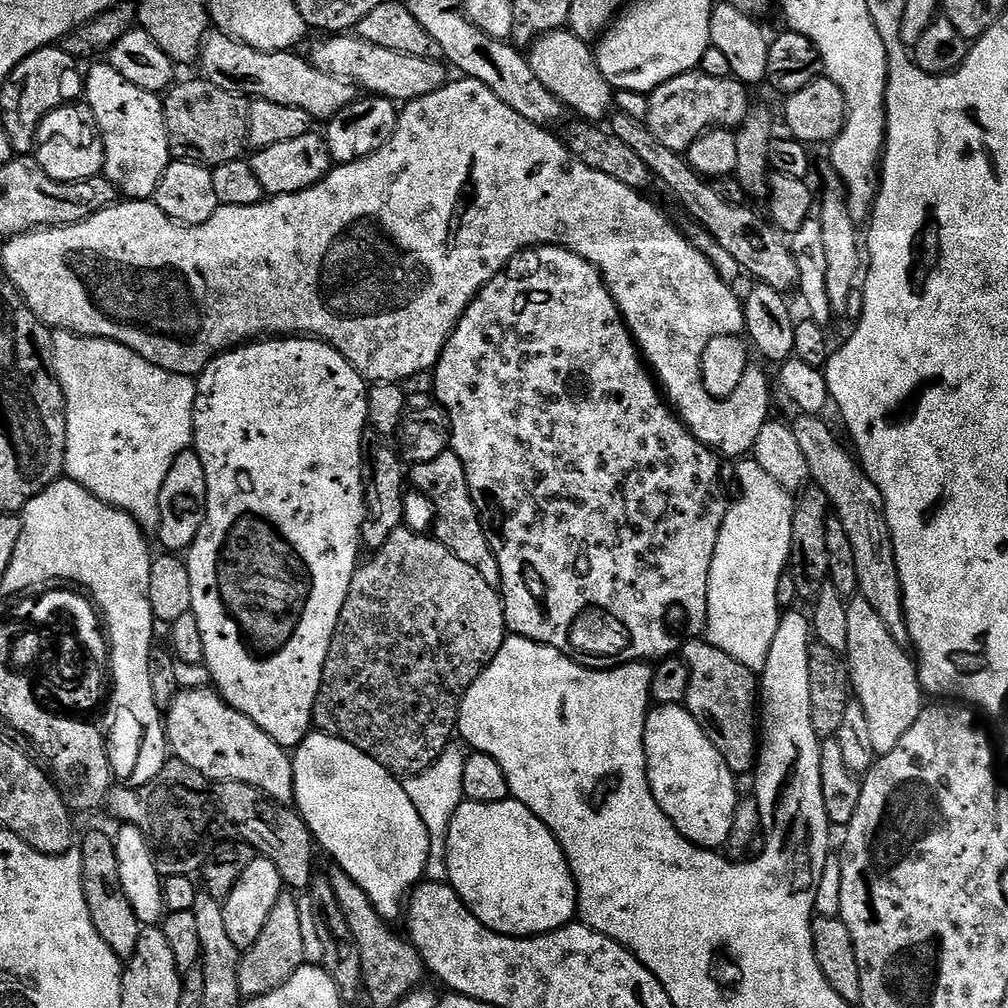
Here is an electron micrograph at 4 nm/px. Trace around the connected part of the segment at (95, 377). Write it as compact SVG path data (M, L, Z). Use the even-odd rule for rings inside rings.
M63 330L52 332L50 364L64 392L64 405L68 411L64 455L67 479L90 490L94 498L127 512L141 528L159 529L162 482L166 482L166 474L170 474L174 458L189 451L194 444L192 415L196 380L162 370L113 340L101 336L75 336Z

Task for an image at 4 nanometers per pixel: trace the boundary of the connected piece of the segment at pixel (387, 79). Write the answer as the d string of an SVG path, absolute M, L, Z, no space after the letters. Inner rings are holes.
M332 34L312 48L310 62L331 76L341 76L368 94L383 96L393 102L417 100L426 94L434 94L443 84L449 83L449 69L439 60L414 58L414 54L398 54L398 50L386 50L366 42L355 34Z

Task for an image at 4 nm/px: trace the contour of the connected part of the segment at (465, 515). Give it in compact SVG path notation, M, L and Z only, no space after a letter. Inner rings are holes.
M451 450L438 454L431 462L413 464L410 468L410 484L415 491L422 493L434 506L434 535L436 539L450 550L462 562L474 566L490 582L490 586L499 589L500 570L498 558L490 546L488 532L482 526L480 512L476 509L474 498L470 494L470 486L466 482L466 470L462 470L462 462Z

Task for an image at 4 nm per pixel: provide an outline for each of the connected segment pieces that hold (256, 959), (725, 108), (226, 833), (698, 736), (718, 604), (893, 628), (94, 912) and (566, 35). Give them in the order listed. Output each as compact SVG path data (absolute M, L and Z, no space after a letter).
M288 890L281 892L278 902L274 902L274 910L270 910L270 918L266 918L266 926L262 926L262 934L258 934L258 942L240 957L238 986L241 997L251 998L278 990L282 982L306 963L302 950L302 917L298 914L300 900L291 895L295 896Z
M699 70L678 74L678 78L662 82L662 86L648 96L648 129L662 146L670 146L670 150L681 154L687 153L688 147L711 128L736 130L740 127L750 109L748 92L749 89L732 76L710 78L710 74Z
M172 758L166 766L162 766L158 778L146 782L146 786L113 787L108 793L106 808L112 811L113 818L121 825L129 824L142 832L155 855L157 870L161 877L174 875L191 877L194 872L199 873L203 869L208 857L222 842L243 842L255 848L259 855L274 862L274 866L278 866L278 874L289 889L307 890L312 887L314 841L308 823L301 818L295 807L278 804L249 784L233 780L211 780L209 776L203 776L198 770L194 770L194 766L186 766L186 762Z
M661 704L653 707L648 713L644 727L644 749L652 793L658 806L662 806L662 810L670 818L670 822L674 822L676 829L691 844L697 844L699 848L723 849L730 838L730 828L738 801L737 777L728 769L722 754L718 754L714 742L710 742L710 738L689 714L687 707L679 704Z
M744 458L736 468L736 480L740 483L740 497L727 509L724 525L718 534L718 542L714 550L714 558L710 562L708 575L708 626L706 639L718 650L730 654L742 666L751 672L761 673L766 666L766 658L770 654L770 642L774 642L774 630L778 630L778 622L782 615L778 604L778 580L789 567L792 559L792 527L796 513L796 500L793 493L787 492L762 466L758 466L755 458Z
M800 414L795 418L796 424L793 423L791 429L798 438L802 455L806 457L811 483L826 494L831 511L842 522L850 538L850 546L854 546L854 566L858 566L857 591L874 607L890 634L894 635L894 640L907 645L910 638L908 624L904 620L901 578L894 558L892 532L884 513L882 494L876 483L864 473L857 457L847 447L844 449L840 445L840 440L832 433L830 425L823 424L816 416Z
M88 832L81 844L79 841L78 851L82 854L82 886L86 894L86 906L90 906L94 930L102 934L102 942L106 942L106 946L110 946L116 956L132 956L138 946L142 925L123 890L113 837L104 832Z
M571 30L547 32L532 41L527 58L528 65L534 70L534 78L538 78L538 82L542 82L569 113L577 112L575 115L581 120L600 122L604 115L607 117L613 111L614 89L606 82L602 70L598 70L596 54L589 41L578 38Z

